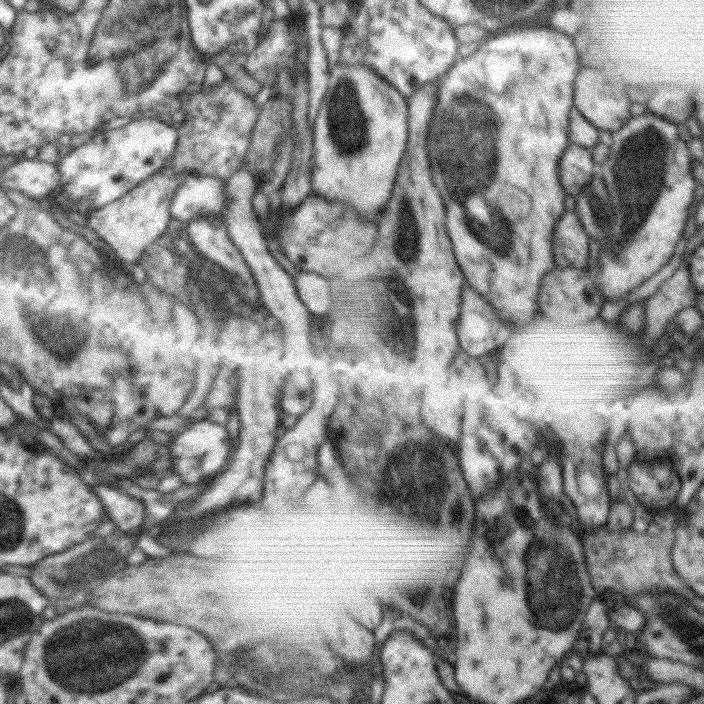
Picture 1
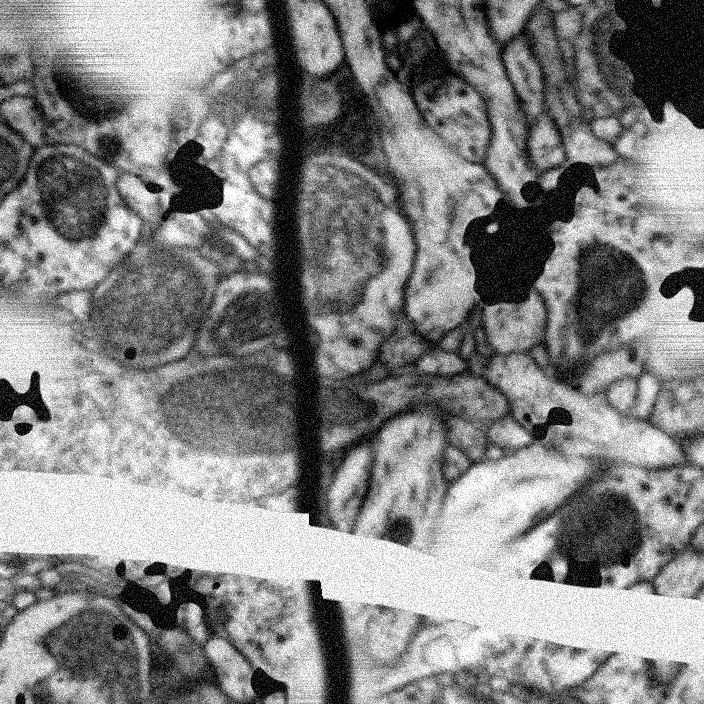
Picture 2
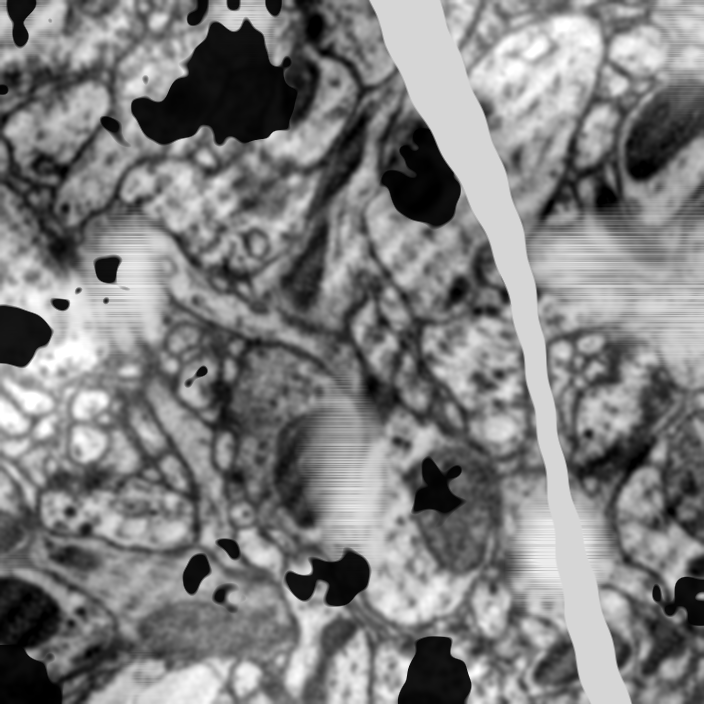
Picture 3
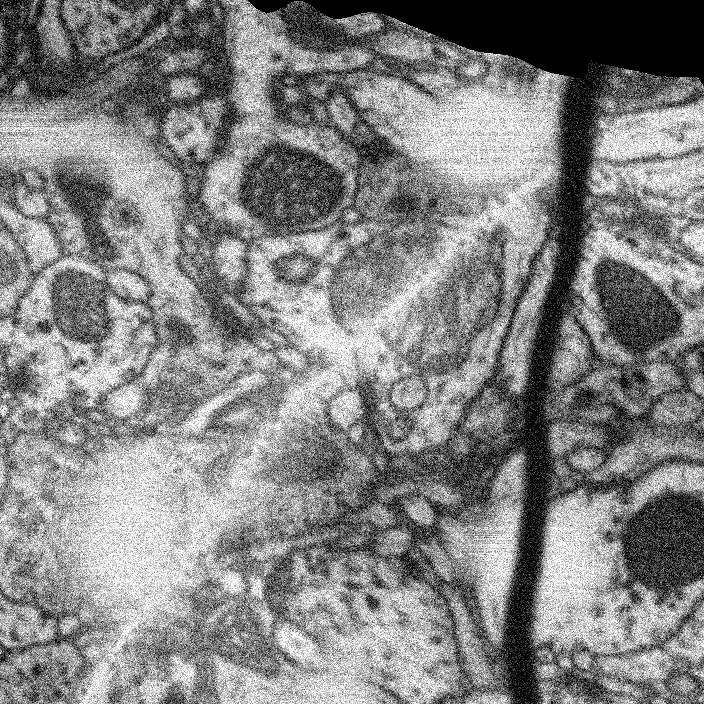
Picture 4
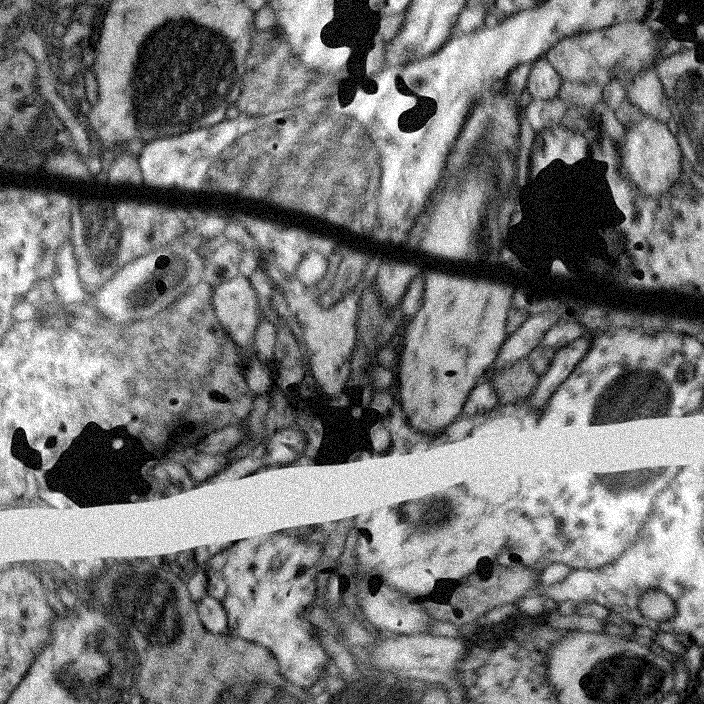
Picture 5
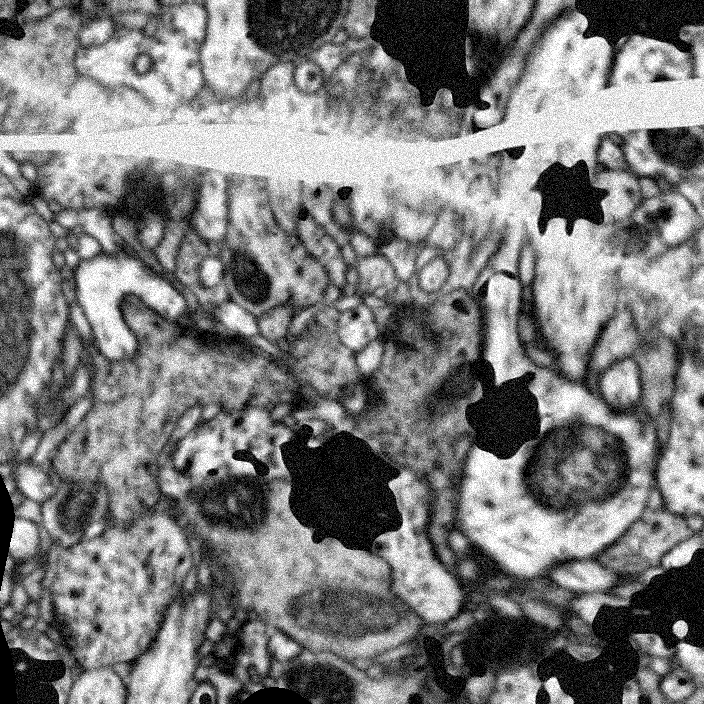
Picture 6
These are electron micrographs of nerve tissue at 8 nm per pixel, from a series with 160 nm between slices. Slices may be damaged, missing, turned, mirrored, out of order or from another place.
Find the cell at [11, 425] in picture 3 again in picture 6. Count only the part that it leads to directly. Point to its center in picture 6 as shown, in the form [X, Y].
[98, 285]

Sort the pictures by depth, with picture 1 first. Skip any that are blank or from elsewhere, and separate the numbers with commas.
1, 3, 6, 5, 4, 2

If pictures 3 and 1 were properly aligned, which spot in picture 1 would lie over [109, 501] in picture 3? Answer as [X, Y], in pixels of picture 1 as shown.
[218, 517]

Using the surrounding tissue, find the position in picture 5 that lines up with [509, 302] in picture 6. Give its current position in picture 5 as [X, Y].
[387, 329]

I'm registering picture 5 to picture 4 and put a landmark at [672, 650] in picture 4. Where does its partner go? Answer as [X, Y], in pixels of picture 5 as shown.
[647, 566]

